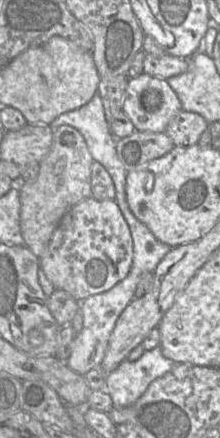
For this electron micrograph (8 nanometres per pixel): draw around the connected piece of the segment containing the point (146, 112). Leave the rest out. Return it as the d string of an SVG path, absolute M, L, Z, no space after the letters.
M142 73L136 78L129 78L122 110L132 121L135 131L162 133L182 106L167 80Z

